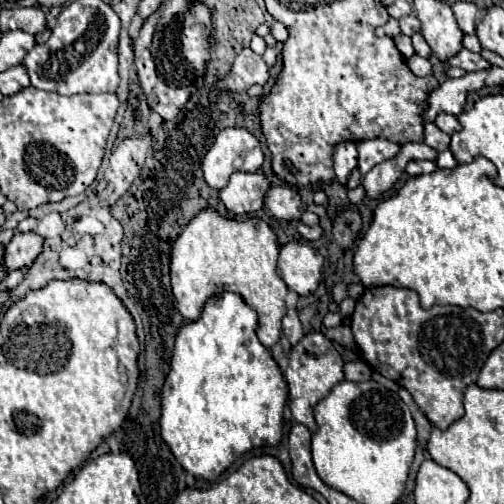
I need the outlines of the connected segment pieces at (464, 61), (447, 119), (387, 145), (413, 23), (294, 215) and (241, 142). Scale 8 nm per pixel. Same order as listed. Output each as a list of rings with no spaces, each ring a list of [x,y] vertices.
[[[461,48],[453,58],[449,58],[449,62],[445,62],[447,66],[457,66],[465,72],[475,72],[475,70],[485,70],[489,68],[491,64],[487,60],[481,58],[481,54],[475,54],[475,52],[469,52],[465,48]]]
[[[437,114],[435,124],[437,124],[445,134],[449,134],[449,136],[451,136],[453,132],[459,132],[459,130],[461,130],[461,124],[459,124],[457,116],[453,116],[453,114]]]
[[[373,138],[373,140],[357,142],[357,150],[359,150],[359,172],[365,176],[375,164],[395,158],[399,154],[401,146],[395,142],[389,142],[385,138]]]
[[[405,16],[405,18],[399,20],[399,24],[401,24],[401,32],[405,36],[413,36],[415,32],[421,30],[421,24],[419,24],[419,20],[415,16]]]
[[[283,184],[283,186],[271,186],[269,194],[265,194],[265,206],[275,220],[299,220],[301,218],[301,196],[295,188]]]
[[[225,128],[203,158],[203,178],[211,188],[223,188],[237,170],[257,172],[263,164],[259,140],[245,128]]]

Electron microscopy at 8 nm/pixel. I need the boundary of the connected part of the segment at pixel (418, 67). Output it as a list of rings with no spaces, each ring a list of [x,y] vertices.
[[[413,54],[407,62],[409,62],[409,68],[411,68],[411,72],[413,72],[415,76],[431,76],[431,74],[433,74],[431,62],[429,62],[427,58],[421,58],[421,56]]]

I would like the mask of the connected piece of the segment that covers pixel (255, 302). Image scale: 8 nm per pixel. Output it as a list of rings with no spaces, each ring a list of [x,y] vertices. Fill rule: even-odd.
[[[201,210],[181,232],[181,236],[173,244],[173,254],[171,254],[171,286],[173,294],[177,298],[177,308],[183,314],[185,320],[197,320],[201,316],[201,310],[205,302],[221,292],[235,292],[239,294],[259,316],[259,326],[257,326],[257,336],[265,348],[271,350],[273,344],[277,344],[281,336],[281,318],[287,314],[285,306],[285,296],[287,296],[287,286],[285,282],[277,276],[275,266],[277,266],[277,256],[279,256],[279,244],[275,232],[257,218],[249,218],[245,222],[237,222],[231,218],[223,218],[217,210]]]

